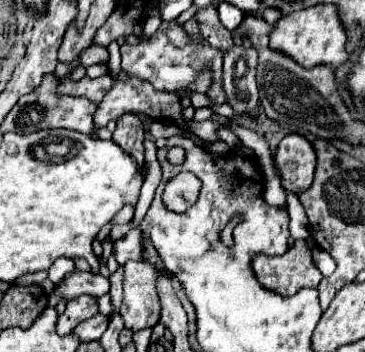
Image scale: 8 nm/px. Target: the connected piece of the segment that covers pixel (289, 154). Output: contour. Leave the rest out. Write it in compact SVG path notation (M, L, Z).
M295 131L287 133L277 147L275 165L287 191L299 193L307 189L313 181L313 171L317 165L317 153L313 143L307 141L305 135L299 135Z

